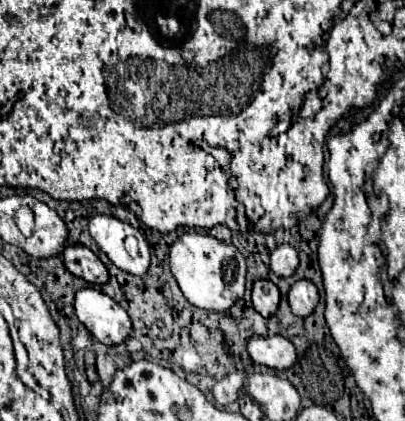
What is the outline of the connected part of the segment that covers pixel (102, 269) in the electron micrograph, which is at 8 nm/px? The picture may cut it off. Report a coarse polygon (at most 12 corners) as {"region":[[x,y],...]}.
{"region":[[67,247],[65,267],[91,285],[109,281],[107,267],[87,247]]}

